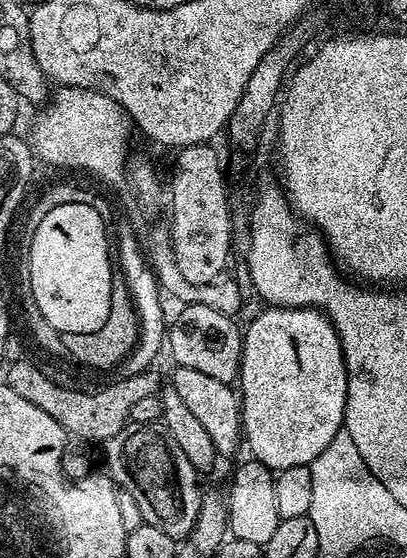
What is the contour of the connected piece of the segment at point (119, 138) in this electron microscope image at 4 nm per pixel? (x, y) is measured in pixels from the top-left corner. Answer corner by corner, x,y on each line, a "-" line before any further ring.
60,85
40,109
43,110
36,115
35,126
31,129
31,137
29,136
29,144
38,160
40,157
51,165
64,165
67,169
88,169
89,172
96,173
107,181
119,181
122,177
124,180
125,170
128,168
127,144
131,141
133,124
126,110
109,95
99,93
97,90

